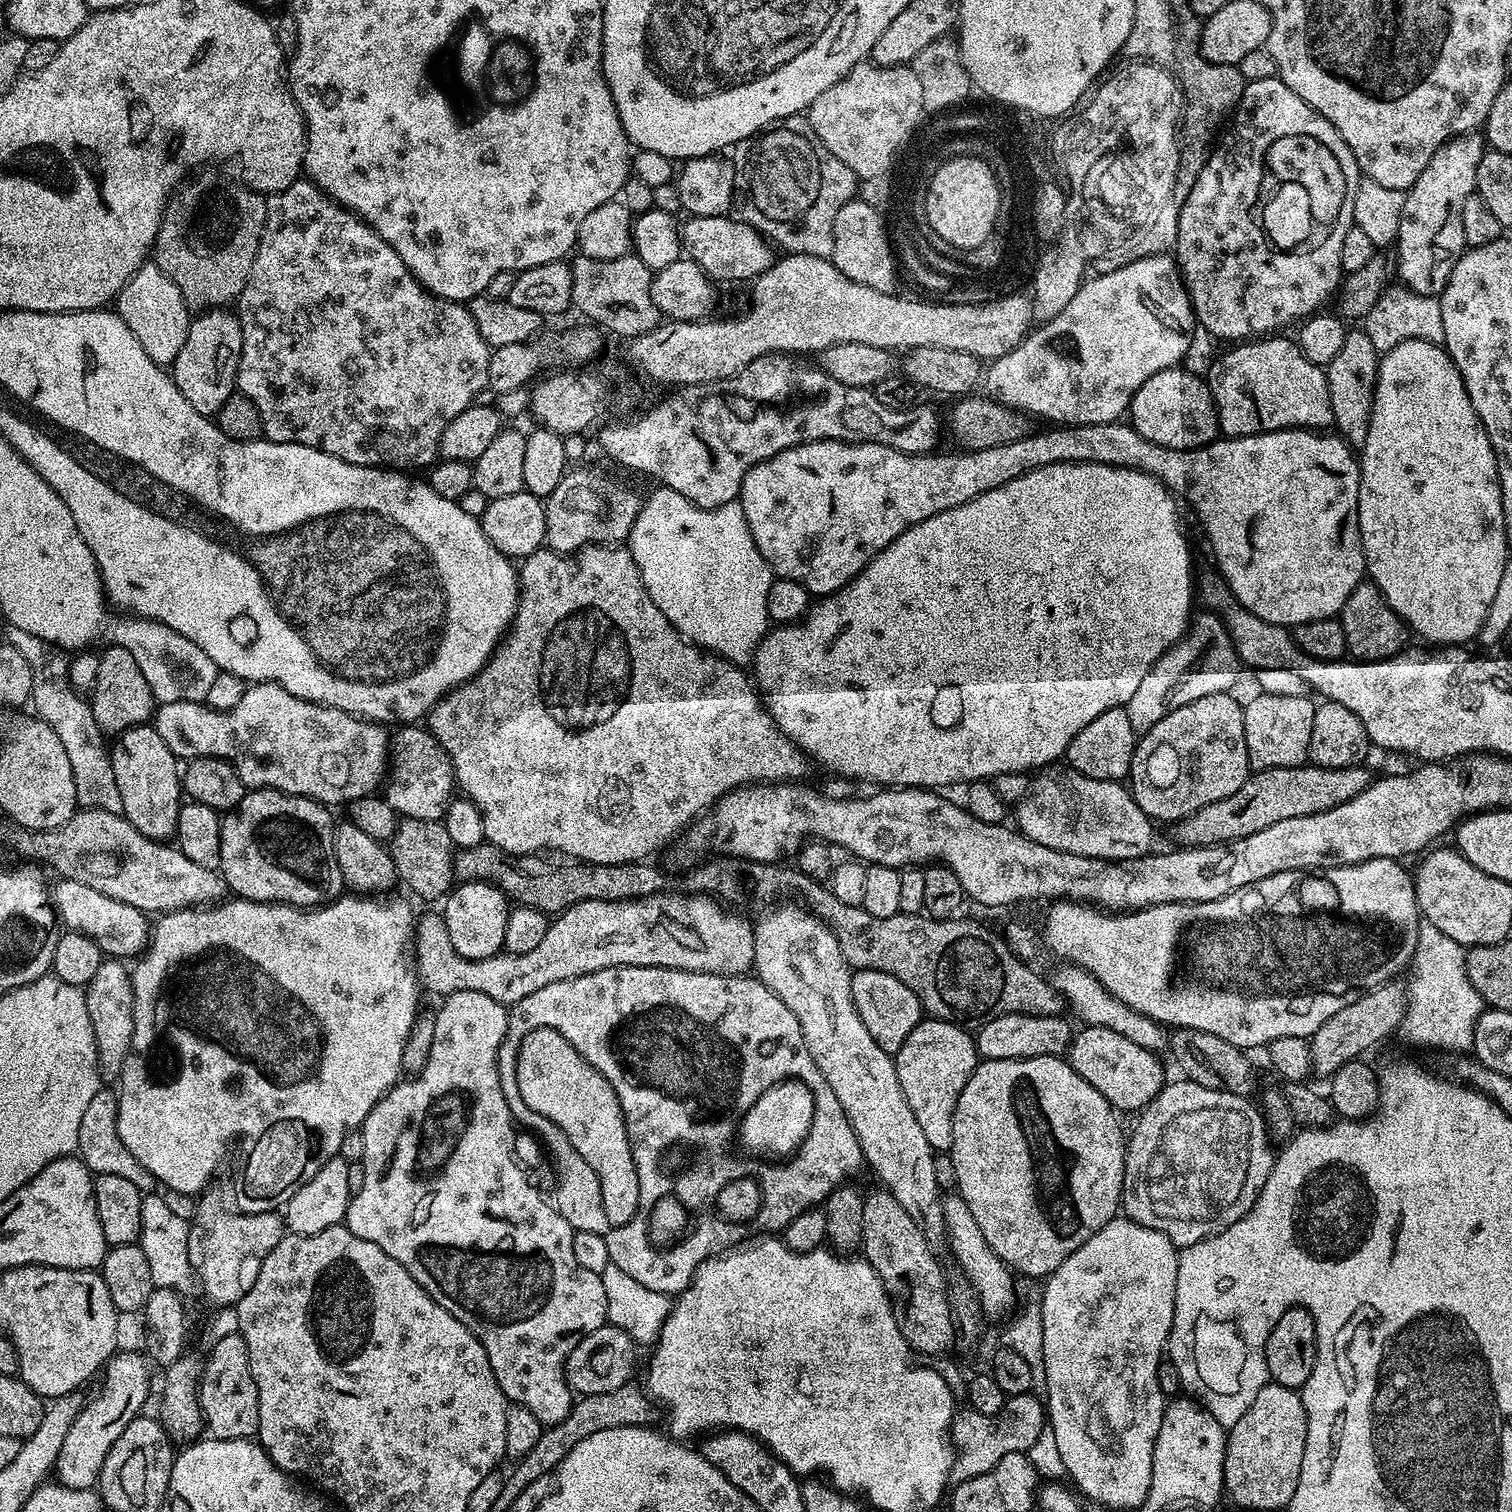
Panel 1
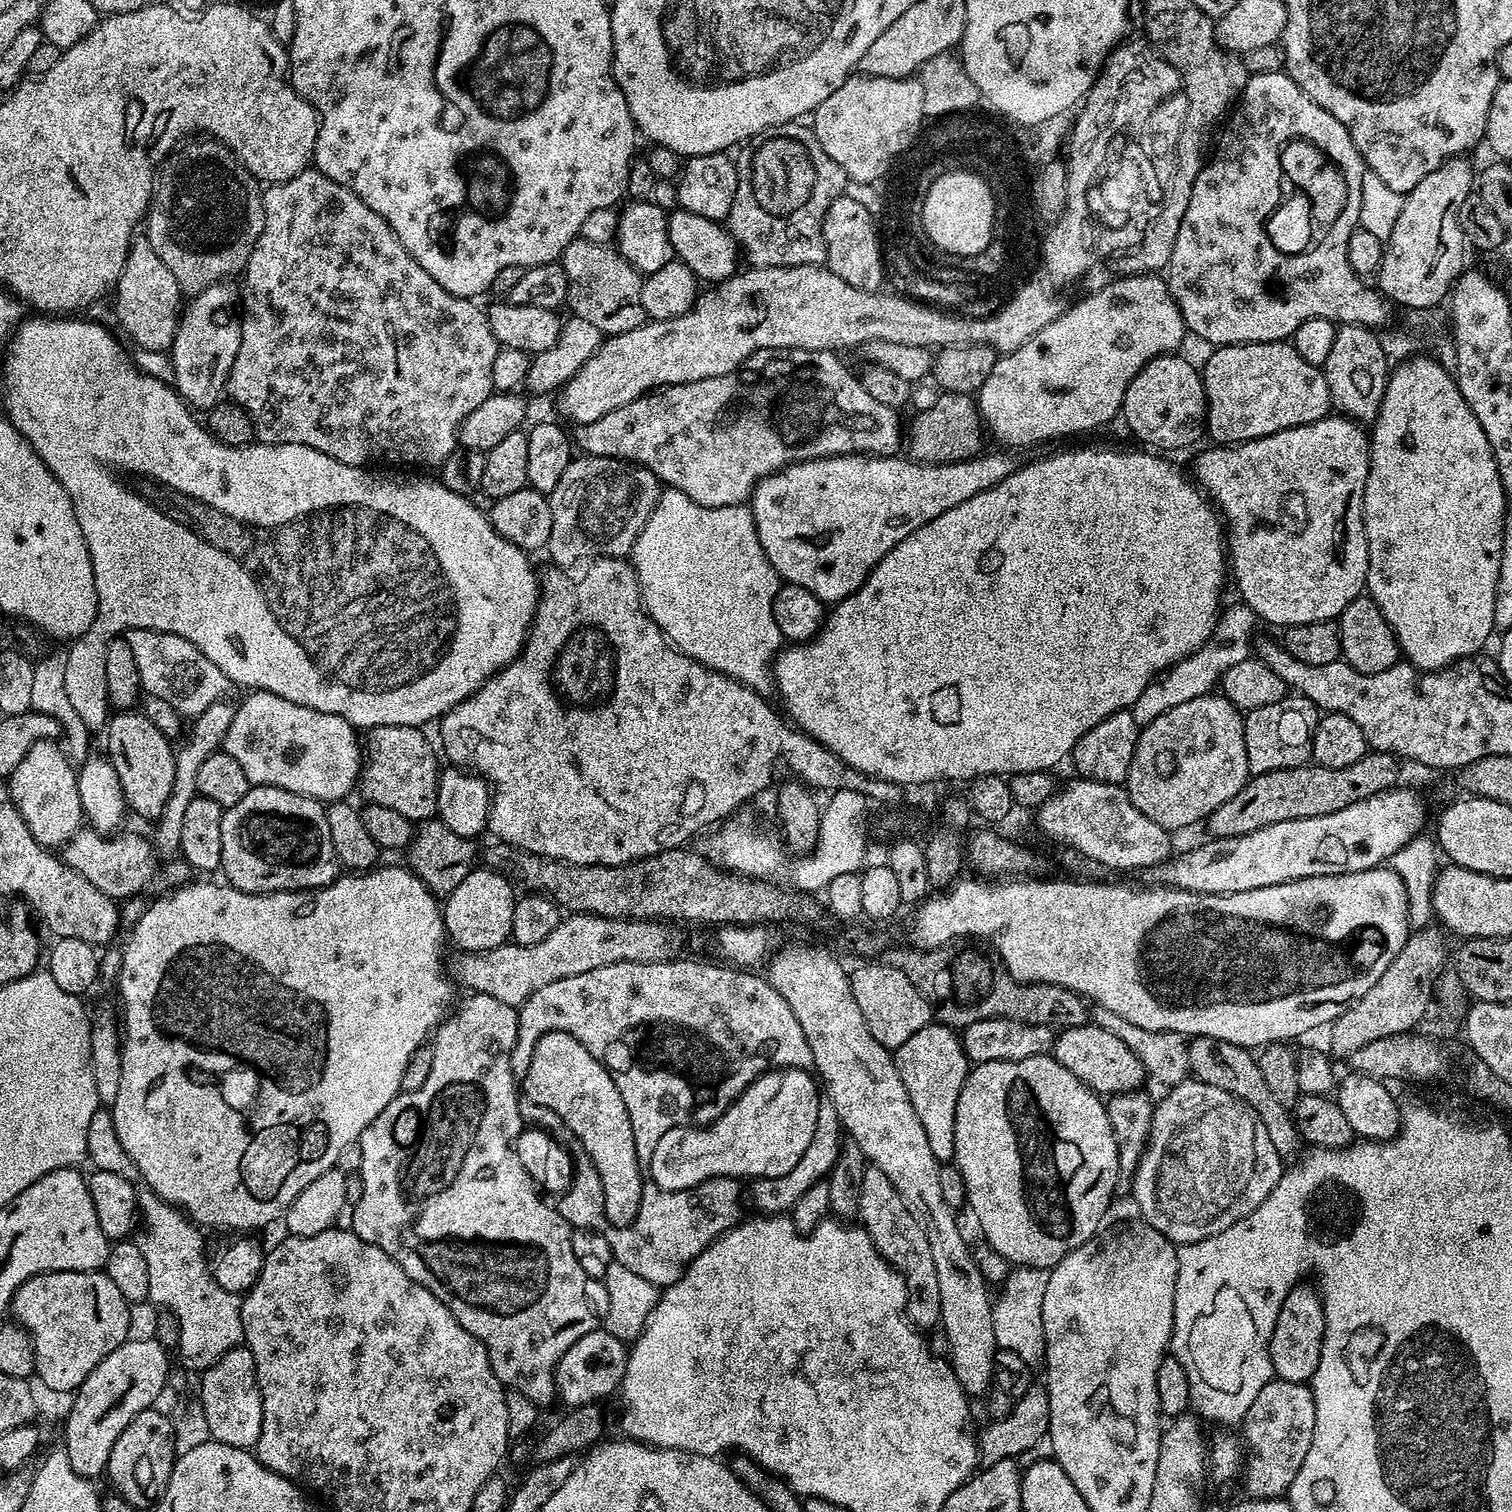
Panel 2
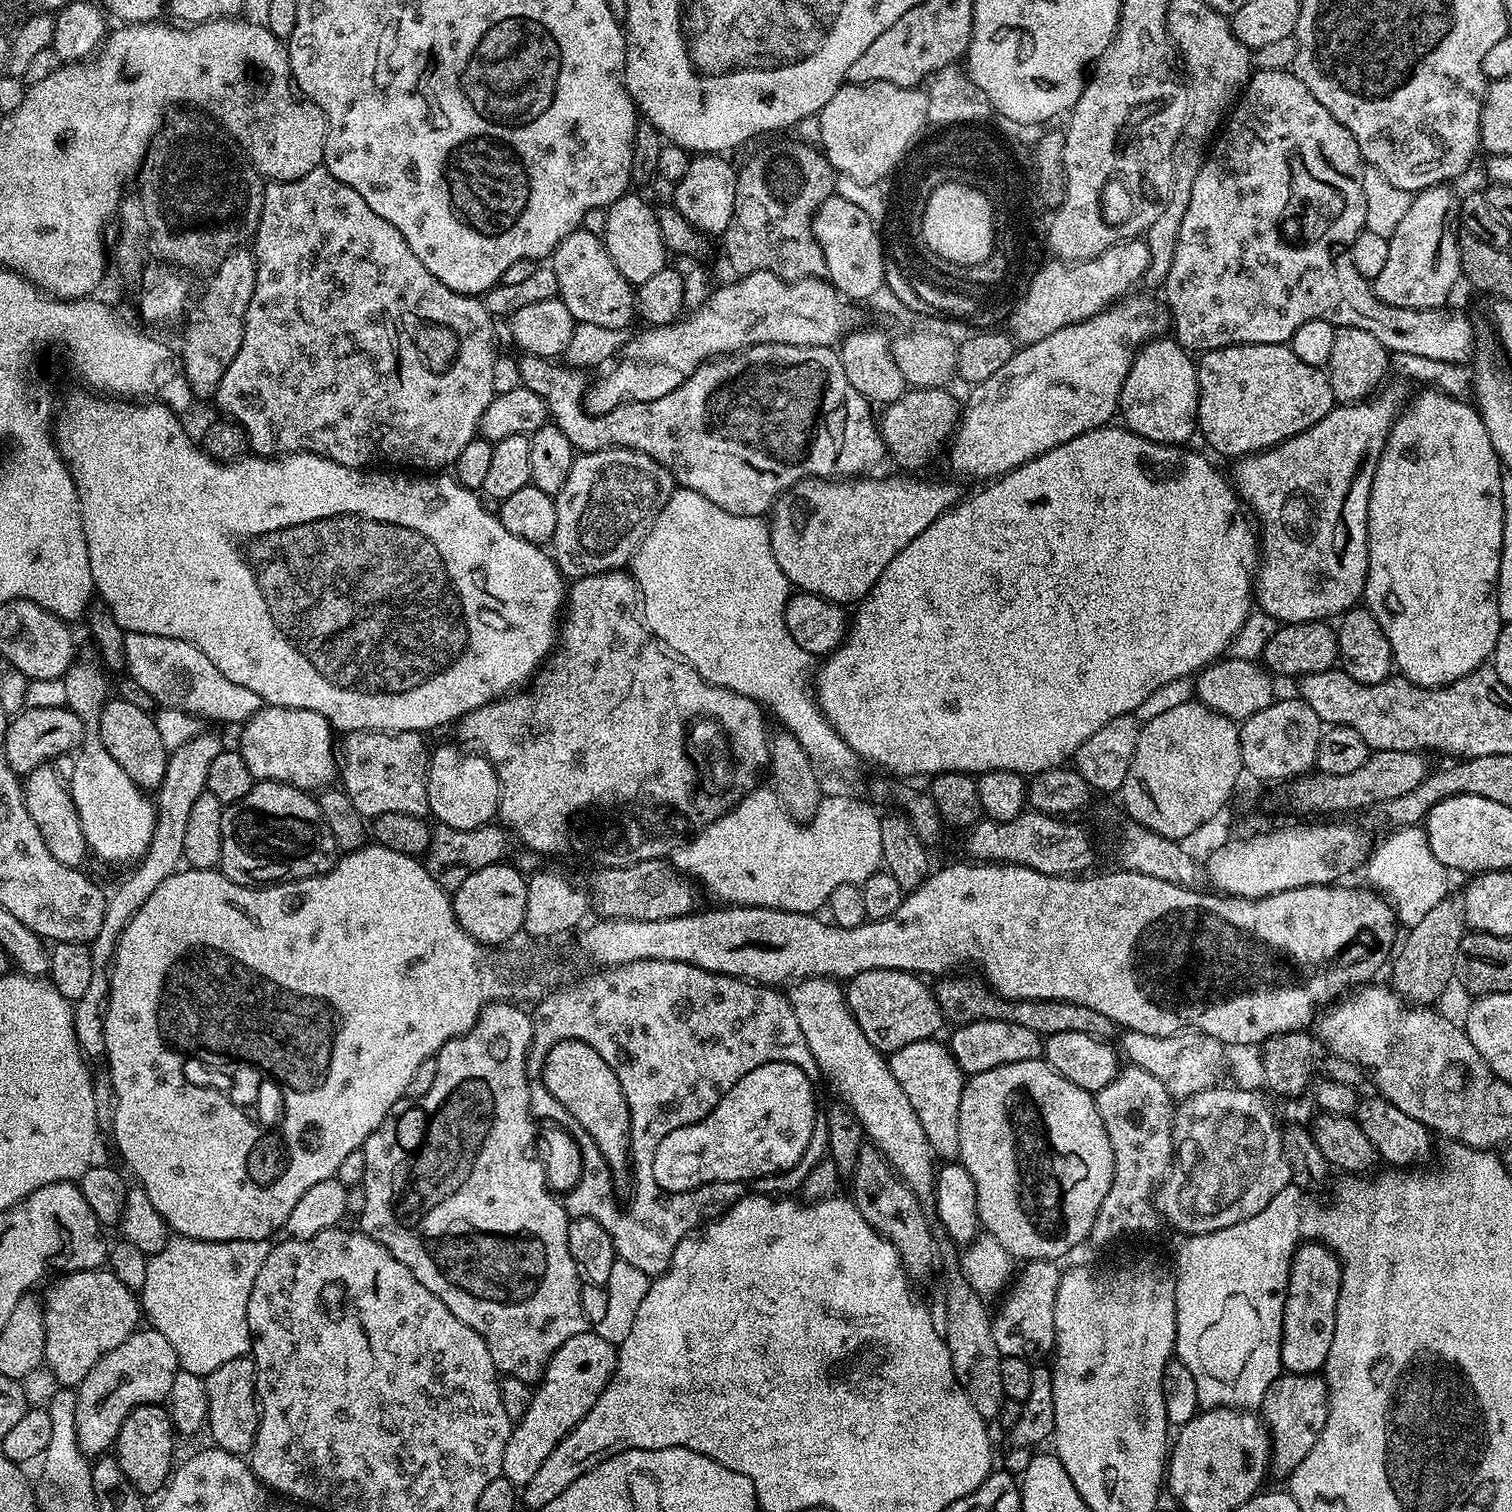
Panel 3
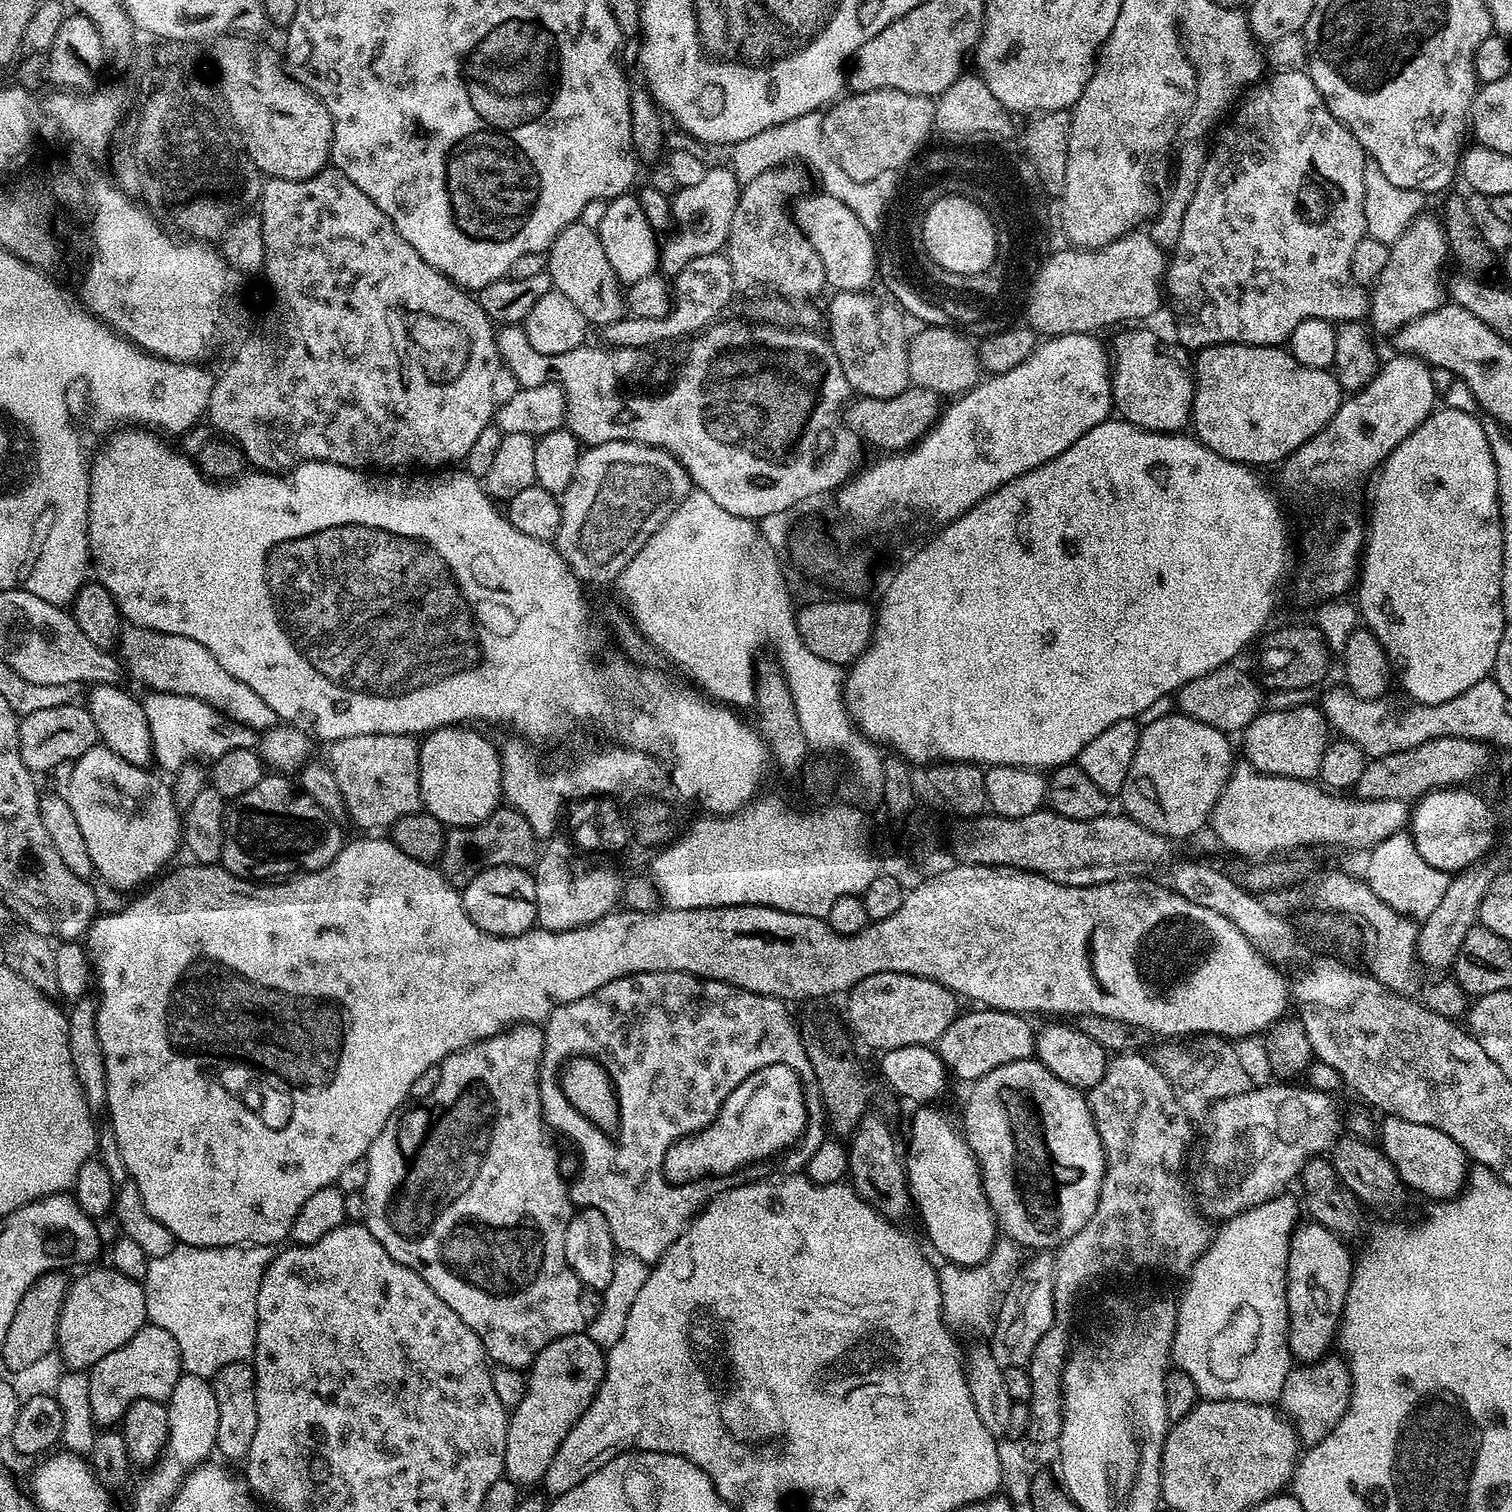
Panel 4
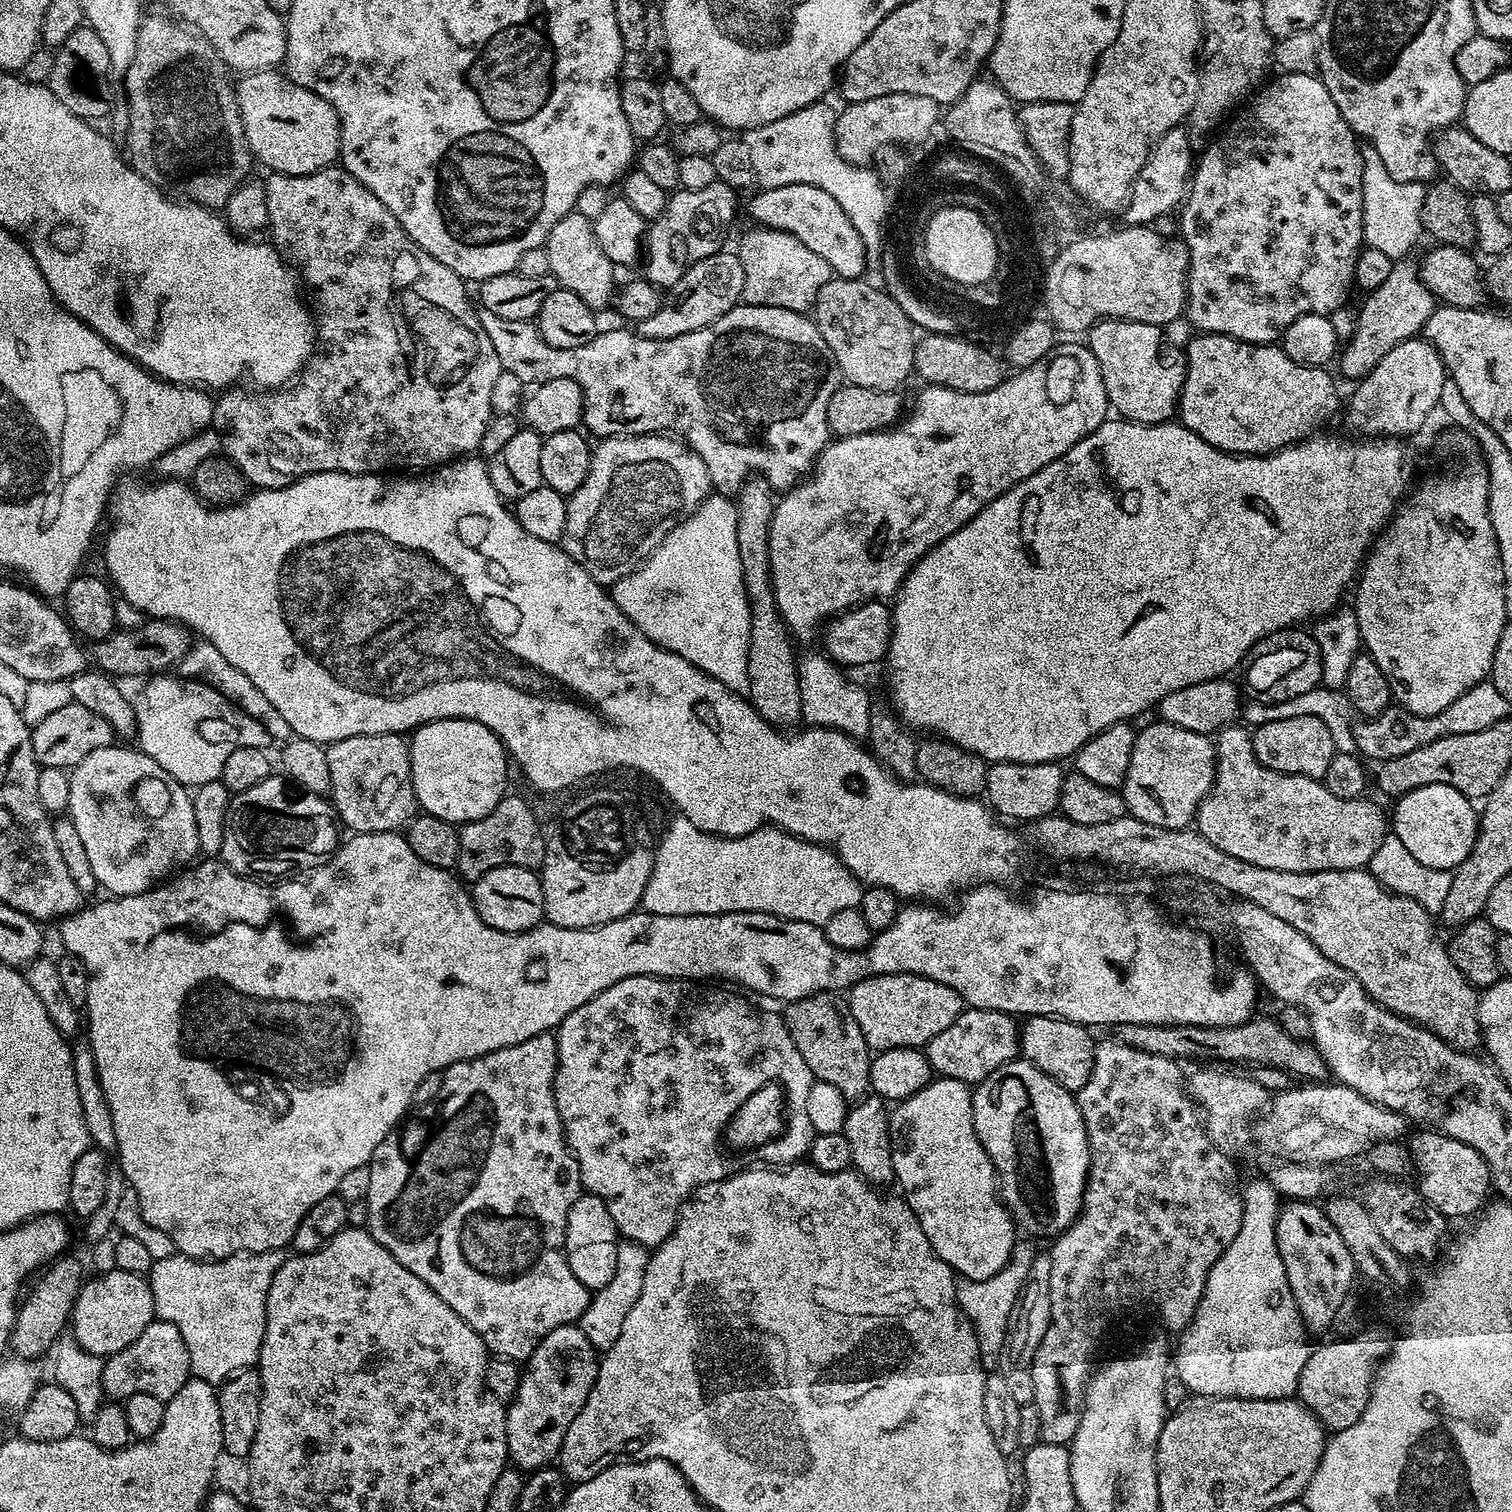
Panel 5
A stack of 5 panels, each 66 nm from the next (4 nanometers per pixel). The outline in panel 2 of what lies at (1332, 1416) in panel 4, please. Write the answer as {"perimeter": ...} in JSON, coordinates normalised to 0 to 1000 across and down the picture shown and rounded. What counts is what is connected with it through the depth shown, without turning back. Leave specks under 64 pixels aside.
{"perimeter":[[[842,912],[832,919],[832,925],[821,940],[821,955],[824,958],[821,969],[821,979],[826,990],[829,992],[845,992],[853,985],[866,954],[869,954],[870,928],[865,915]]]}

